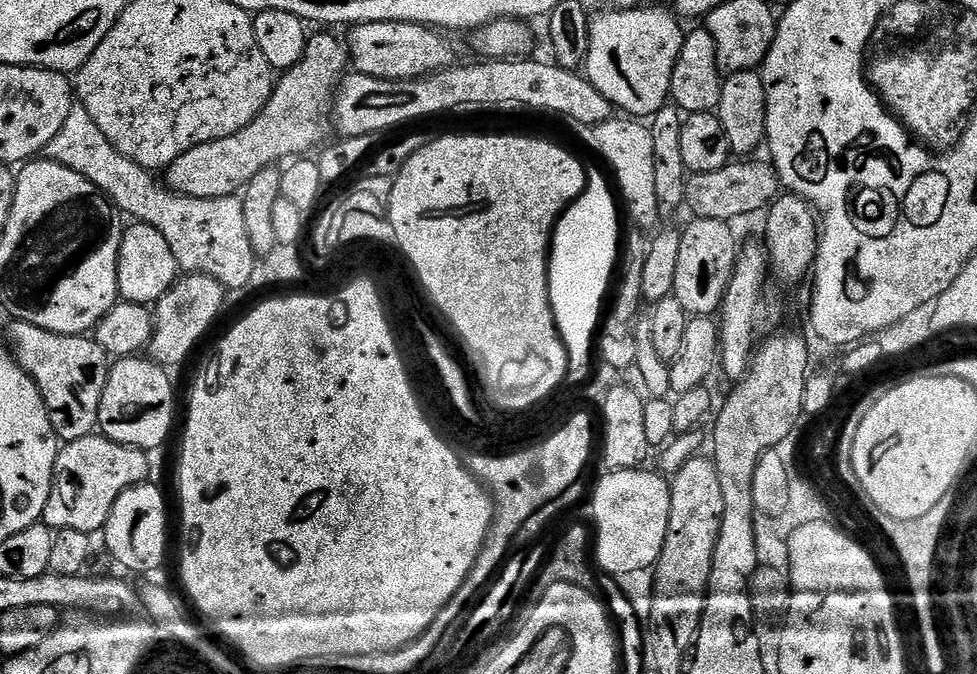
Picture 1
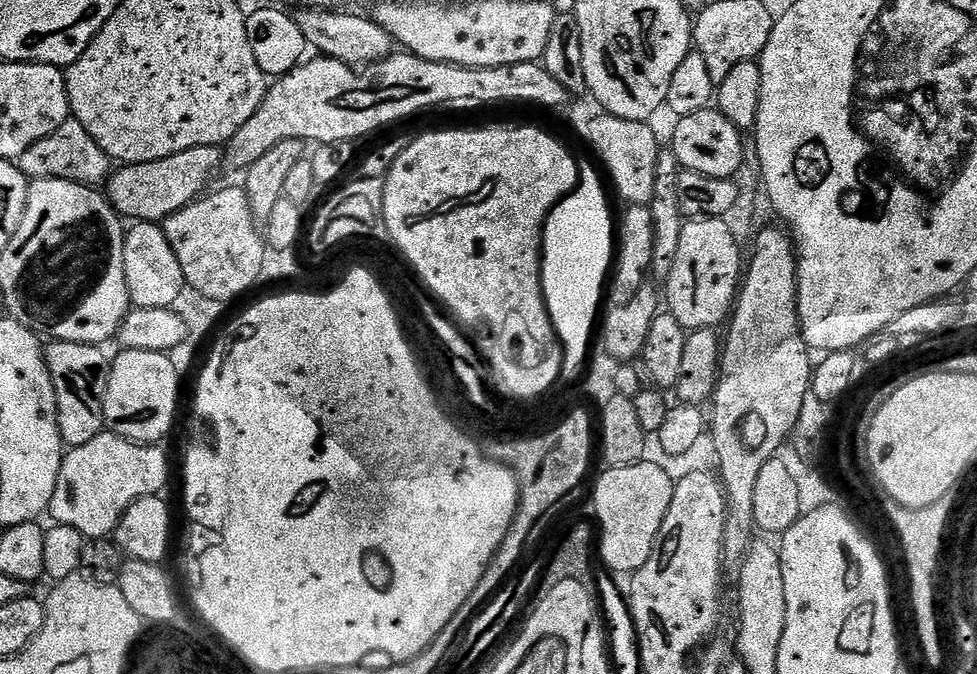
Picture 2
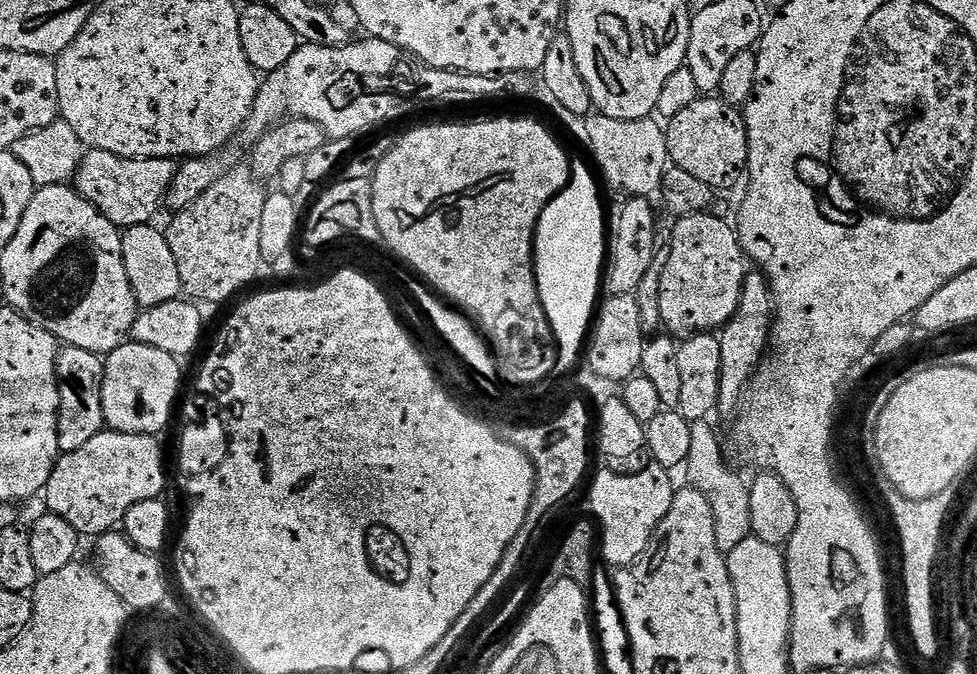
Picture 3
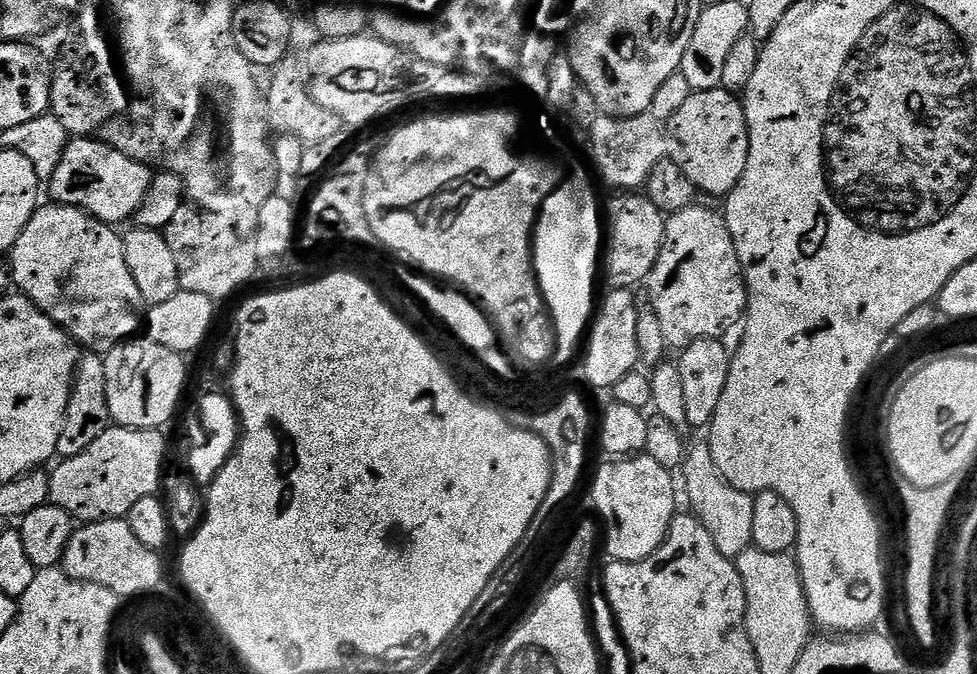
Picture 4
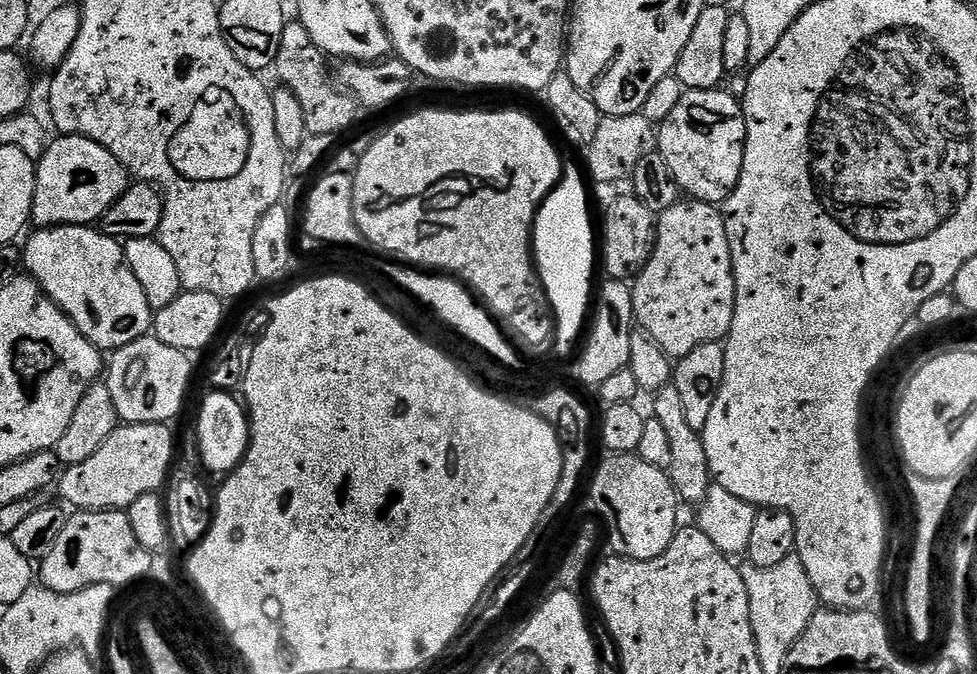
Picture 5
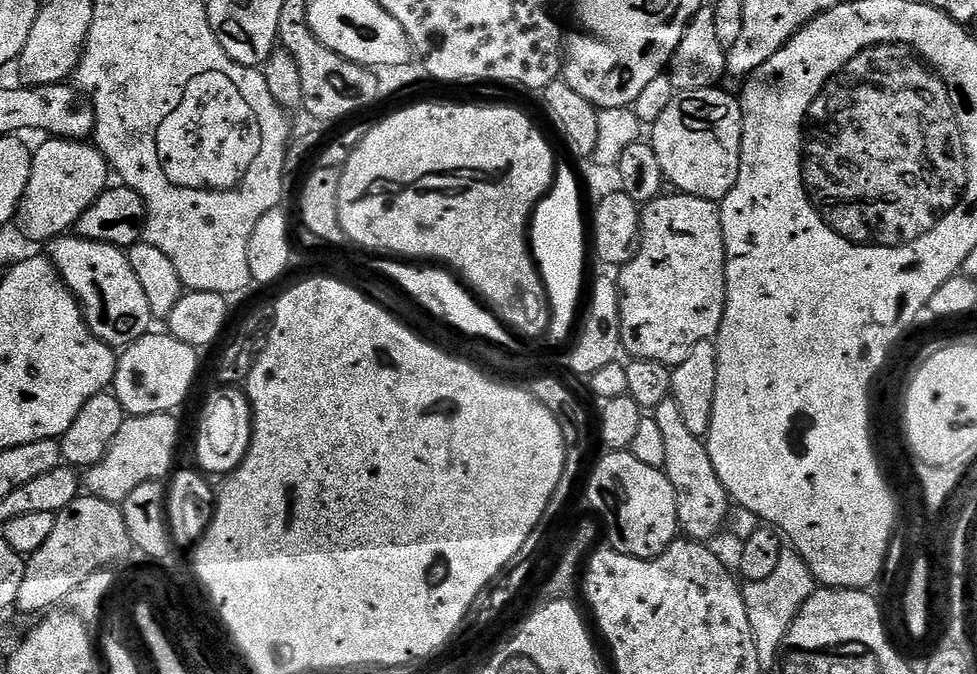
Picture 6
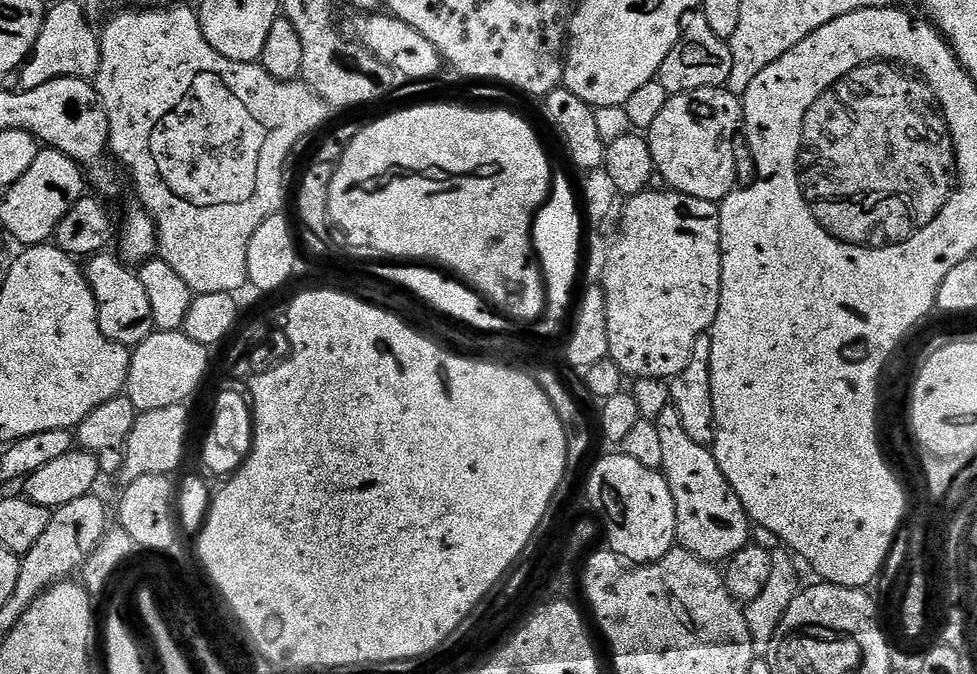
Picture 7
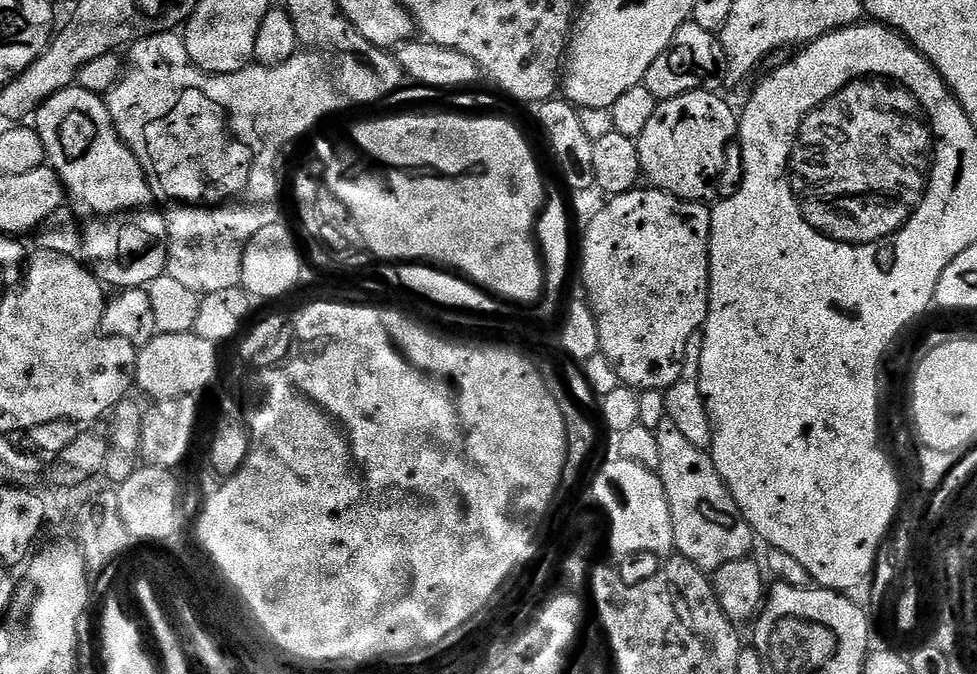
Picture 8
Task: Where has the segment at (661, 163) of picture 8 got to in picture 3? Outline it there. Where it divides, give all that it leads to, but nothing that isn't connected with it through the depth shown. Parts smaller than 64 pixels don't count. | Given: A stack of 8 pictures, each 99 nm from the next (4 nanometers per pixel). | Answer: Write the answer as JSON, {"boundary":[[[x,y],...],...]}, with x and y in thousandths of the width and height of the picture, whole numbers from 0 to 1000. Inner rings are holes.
{"boundary":[[[718,145],[710,157],[702,157],[698,169],[686,180],[682,190],[684,199],[684,230],[687,242],[693,249],[702,252],[702,258],[710,258],[723,270],[731,282],[745,279],[753,266],[763,260],[766,246],[766,194],[762,185],[762,174],[748,154],[736,145]]]}

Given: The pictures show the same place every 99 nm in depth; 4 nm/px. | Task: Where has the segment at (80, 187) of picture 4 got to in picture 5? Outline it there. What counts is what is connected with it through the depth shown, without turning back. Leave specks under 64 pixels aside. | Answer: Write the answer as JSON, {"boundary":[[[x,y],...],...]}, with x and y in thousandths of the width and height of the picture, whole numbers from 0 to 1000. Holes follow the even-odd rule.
{"boundary":[[[62,202],[56,203],[57,209],[46,218],[43,234],[37,245],[37,274],[35,276],[35,300],[33,301],[32,331],[38,340],[58,338],[64,332],[89,332],[97,334],[105,328],[108,312],[125,294],[125,288],[133,277],[133,257],[100,211],[96,211],[87,202]]]}

